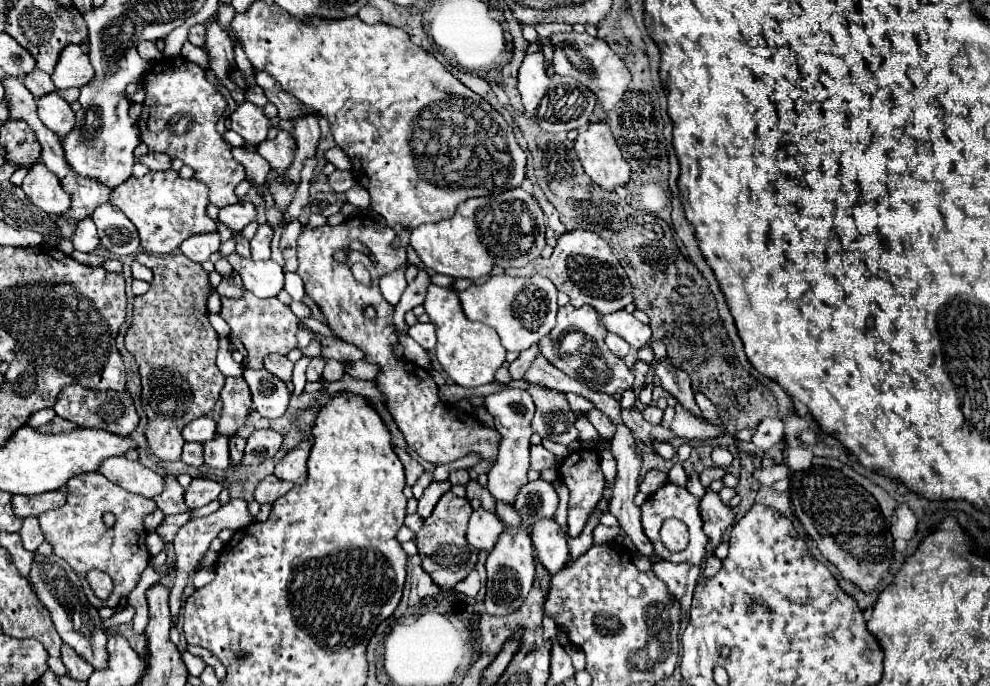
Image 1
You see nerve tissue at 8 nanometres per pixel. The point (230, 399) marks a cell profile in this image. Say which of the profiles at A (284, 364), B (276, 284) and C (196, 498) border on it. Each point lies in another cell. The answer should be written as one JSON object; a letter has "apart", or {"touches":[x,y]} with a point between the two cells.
{"A":"apart","B":"apart","C":"apart"}

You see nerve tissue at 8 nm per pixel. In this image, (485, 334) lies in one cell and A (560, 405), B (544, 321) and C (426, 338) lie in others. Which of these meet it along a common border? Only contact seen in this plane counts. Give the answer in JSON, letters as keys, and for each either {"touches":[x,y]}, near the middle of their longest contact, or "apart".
{"A":"apart","B":{"touches":[480,322]},"C":{"touches":[436,336]}}

